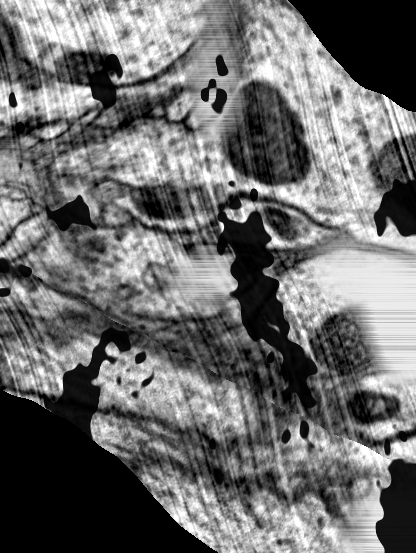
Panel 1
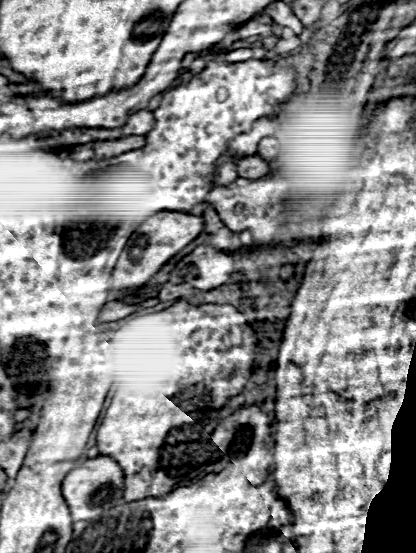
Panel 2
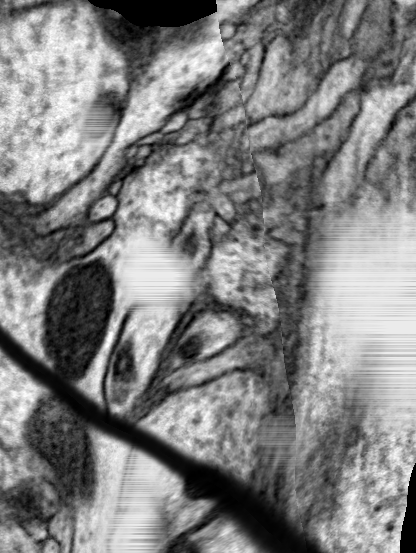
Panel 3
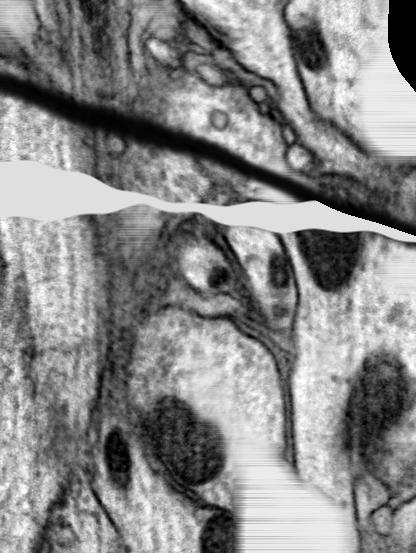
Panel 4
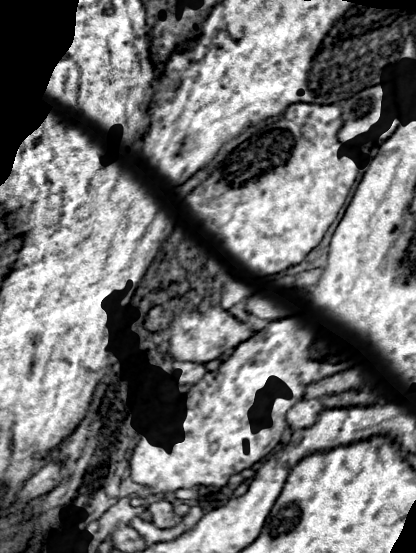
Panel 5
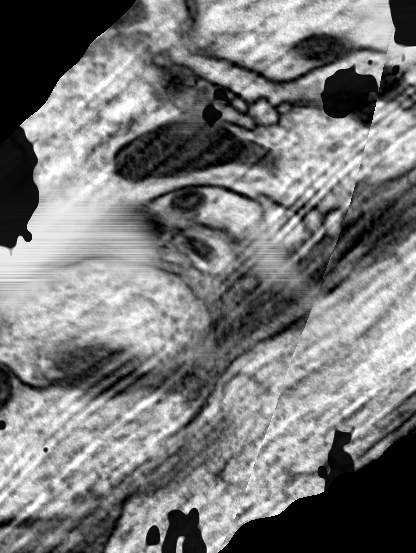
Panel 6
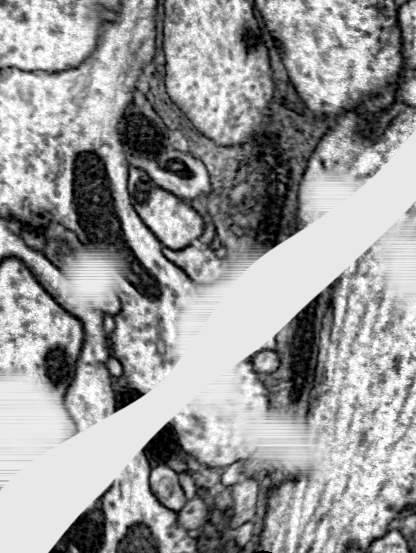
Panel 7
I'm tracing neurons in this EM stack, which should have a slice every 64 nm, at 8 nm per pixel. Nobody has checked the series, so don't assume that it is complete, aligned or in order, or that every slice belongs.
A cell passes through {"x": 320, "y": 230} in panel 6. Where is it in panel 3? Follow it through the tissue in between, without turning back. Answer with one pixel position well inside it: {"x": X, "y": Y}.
{"x": 222, "y": 228}

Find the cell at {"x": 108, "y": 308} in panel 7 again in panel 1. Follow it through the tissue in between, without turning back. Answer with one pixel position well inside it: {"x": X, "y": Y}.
{"x": 179, "y": 109}

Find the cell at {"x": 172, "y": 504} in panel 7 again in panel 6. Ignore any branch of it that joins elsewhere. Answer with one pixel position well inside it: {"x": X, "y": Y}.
{"x": 415, "y": 75}

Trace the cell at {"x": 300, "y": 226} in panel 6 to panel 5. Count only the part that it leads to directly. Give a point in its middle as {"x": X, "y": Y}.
{"x": 205, "y": 338}

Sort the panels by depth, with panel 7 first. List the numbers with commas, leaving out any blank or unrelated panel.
7, 6, 5, 2, 4, 3, 1

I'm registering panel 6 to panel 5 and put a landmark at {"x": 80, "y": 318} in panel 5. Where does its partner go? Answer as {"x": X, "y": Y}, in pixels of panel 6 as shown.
{"x": 389, "y": 308}

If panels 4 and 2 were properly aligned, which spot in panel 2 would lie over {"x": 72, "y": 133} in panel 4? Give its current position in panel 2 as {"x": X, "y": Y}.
{"x": 358, "y": 208}

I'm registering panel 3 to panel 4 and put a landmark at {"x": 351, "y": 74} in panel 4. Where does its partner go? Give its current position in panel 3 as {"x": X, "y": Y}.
{"x": 58, "y": 150}

